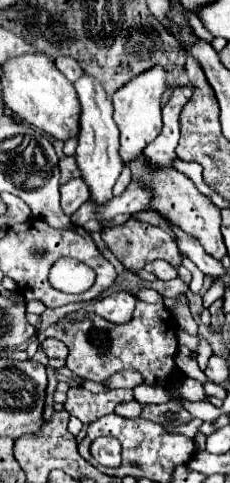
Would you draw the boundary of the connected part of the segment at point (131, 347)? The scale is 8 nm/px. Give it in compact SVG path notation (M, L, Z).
M137 302L131 322L121 324L121 326L109 324L105 318L101 318L97 314L89 314L83 320L75 320L75 322L59 320L43 332L39 332L31 340L27 354L33 356L39 348L39 344L47 337L65 342L69 348L67 368L87 380L93 380L93 382L103 382L119 370L133 368L145 376L145 384L165 388L177 370L177 366L175 366L175 354L179 348L177 324L175 324L173 314L167 310L165 302L153 302L153 304Z

